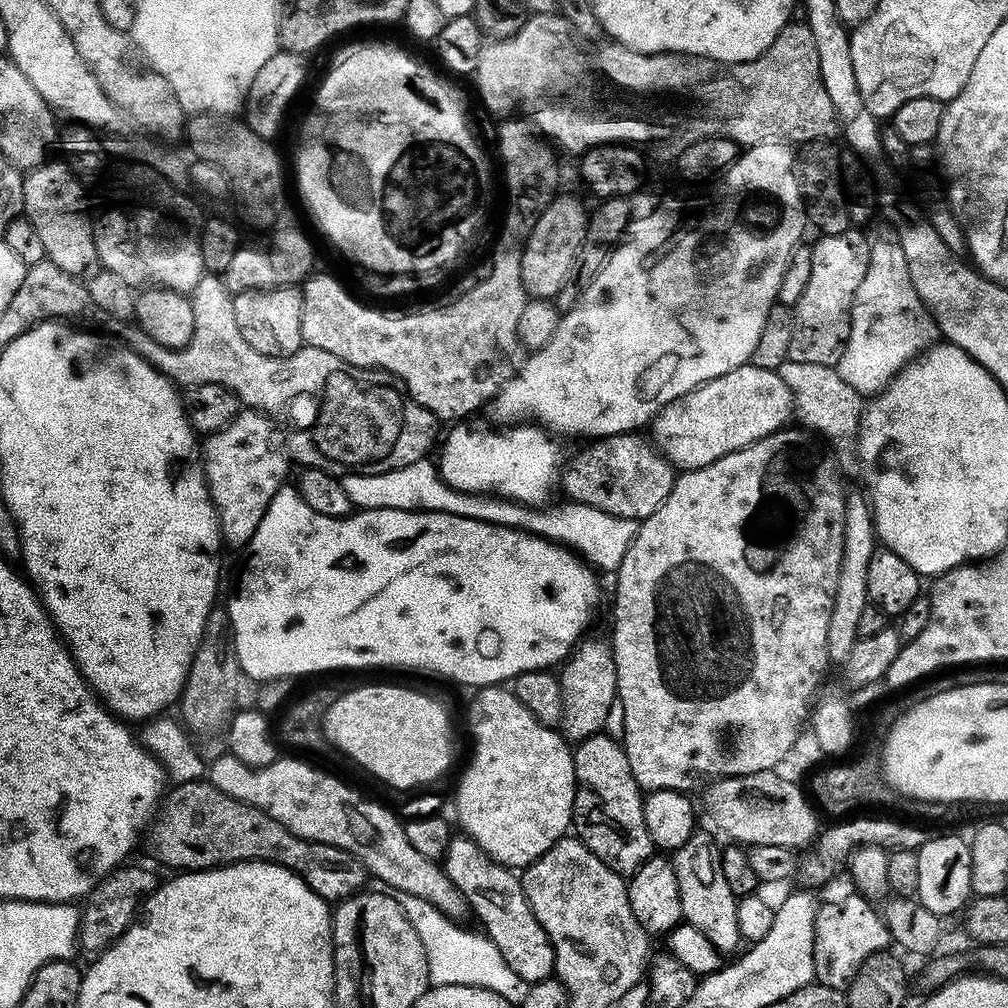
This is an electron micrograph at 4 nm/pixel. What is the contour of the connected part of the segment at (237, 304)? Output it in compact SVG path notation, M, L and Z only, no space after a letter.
M266 287L239 291L233 295L232 301L238 334L242 334L242 338L246 338L246 346L258 350L258 354L273 358L293 356L304 344L302 296L295 287Z

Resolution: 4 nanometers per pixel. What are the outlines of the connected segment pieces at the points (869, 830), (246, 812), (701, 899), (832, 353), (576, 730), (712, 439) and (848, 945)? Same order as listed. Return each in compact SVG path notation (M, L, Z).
M860 814L855 818L857 820L849 819L847 822L836 822L833 828L825 827L821 831L818 839L799 857L796 865L795 879L800 880L799 887L804 890L817 890L823 884L828 884L840 872L840 867L847 865L852 859L853 852L857 848L883 848L889 854L895 852L908 852L908 854L915 853L916 849L926 846L926 842L930 839L929 829L925 828L922 824L913 824L910 820L901 820L888 816L864 816L868 814Z
M207 778L191 780L185 784L176 784L167 789L159 805L158 815L151 821L146 832L146 844L156 860L176 868L172 870L203 870L206 868L223 868L226 864L241 864L251 860L274 862L294 870L324 900L339 902L361 891L370 880L370 873L352 853L338 849L337 846L323 845L322 842L307 841L297 834L292 834L282 822L275 821L267 812L246 801L232 798L222 793Z
M697 830L683 846L676 849L671 861L679 882L685 921L700 930L724 954L735 950L740 927L736 913L738 897L730 890L730 884L722 872L721 851L721 845L716 845L710 833Z
M848 226L835 232L820 234L811 245L810 278L806 281L805 290L791 309L793 325L790 338L788 359L794 362L822 363L836 366L840 352L844 348L847 336L850 334L851 306L862 278L866 277L867 266L870 264L871 246L869 237L864 237L859 227Z
M607 639L587 640L572 649L558 672L562 686L562 718L558 728L569 742L579 742L599 733L607 722L610 704L617 698L618 674L611 643Z
M751 362L730 370L730 374L722 374L713 380L700 384L694 391L687 392L685 396L672 404L667 404L661 412L651 421L651 439L657 448L672 461L677 469L701 468L718 458L731 452L742 450L759 440L765 440L774 432L779 432L776 427L785 426L780 420L788 424L794 416L793 396L786 382L779 377L777 371L760 369Z
M860 894L844 896L833 904L828 904L816 913L816 941L814 942L814 960L816 962L816 980L827 988L847 990L851 988L860 967L876 952L889 947L888 925L883 915L874 909L873 901Z

